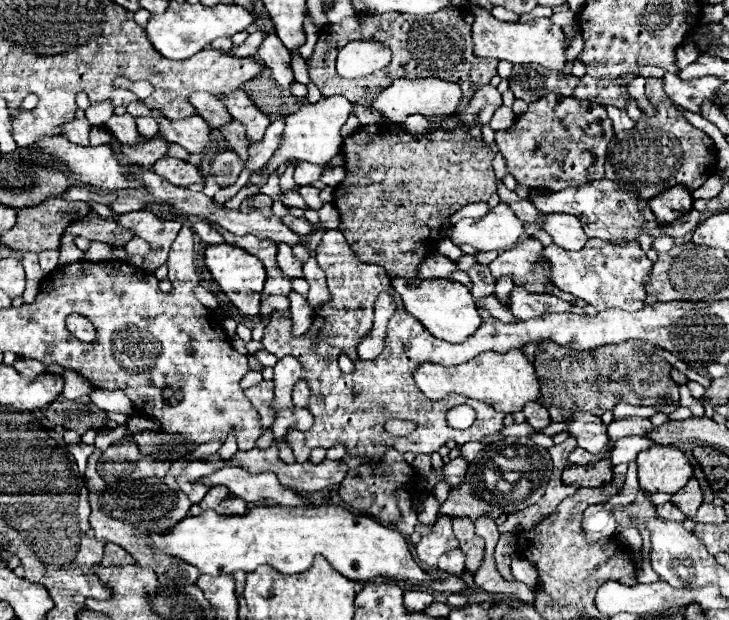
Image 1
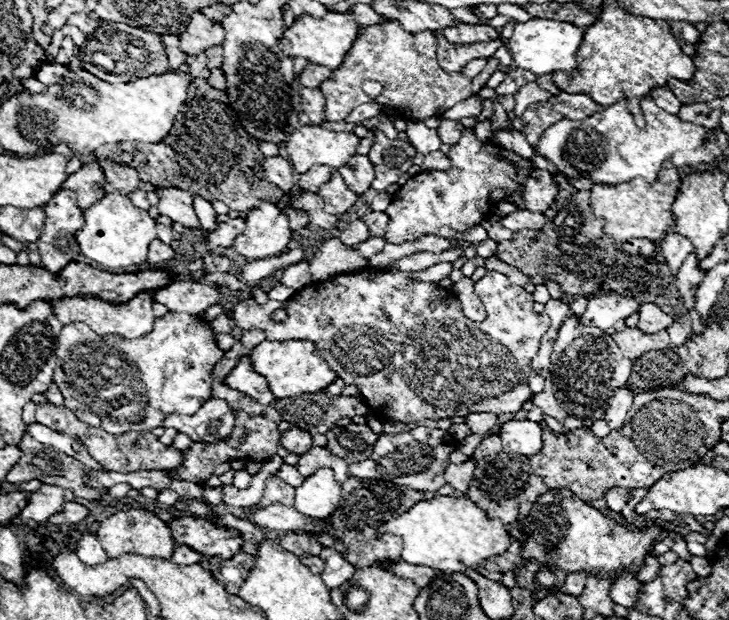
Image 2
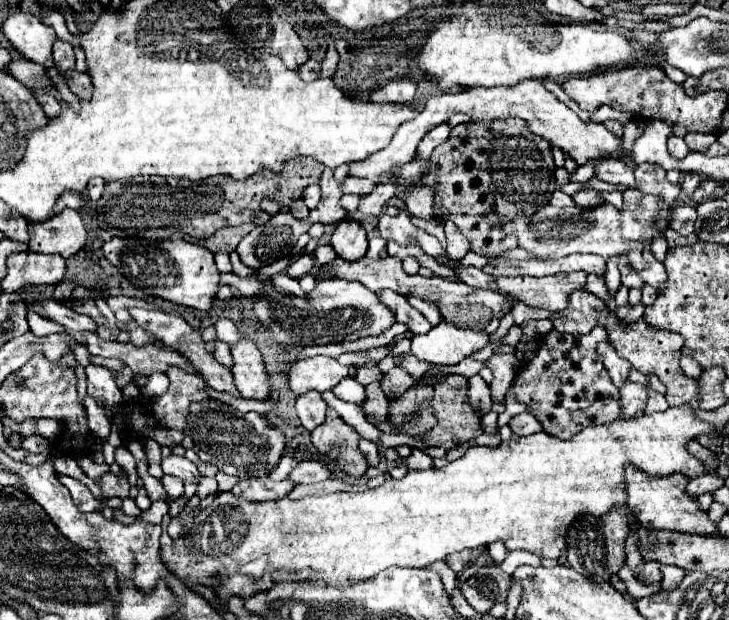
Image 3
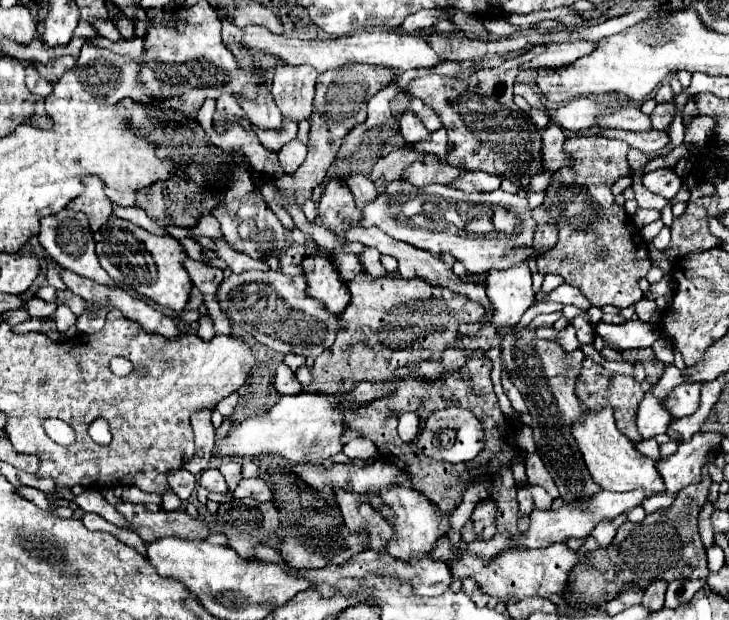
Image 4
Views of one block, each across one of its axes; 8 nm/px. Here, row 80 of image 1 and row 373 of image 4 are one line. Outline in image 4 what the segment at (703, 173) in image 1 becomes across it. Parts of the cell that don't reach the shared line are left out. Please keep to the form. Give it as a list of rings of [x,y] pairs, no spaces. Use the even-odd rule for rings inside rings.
[[[658,358],[644,362],[644,368],[646,368],[646,380],[648,380],[650,384],[656,384],[658,378],[662,376],[662,372],[664,372],[664,364],[662,364]]]

